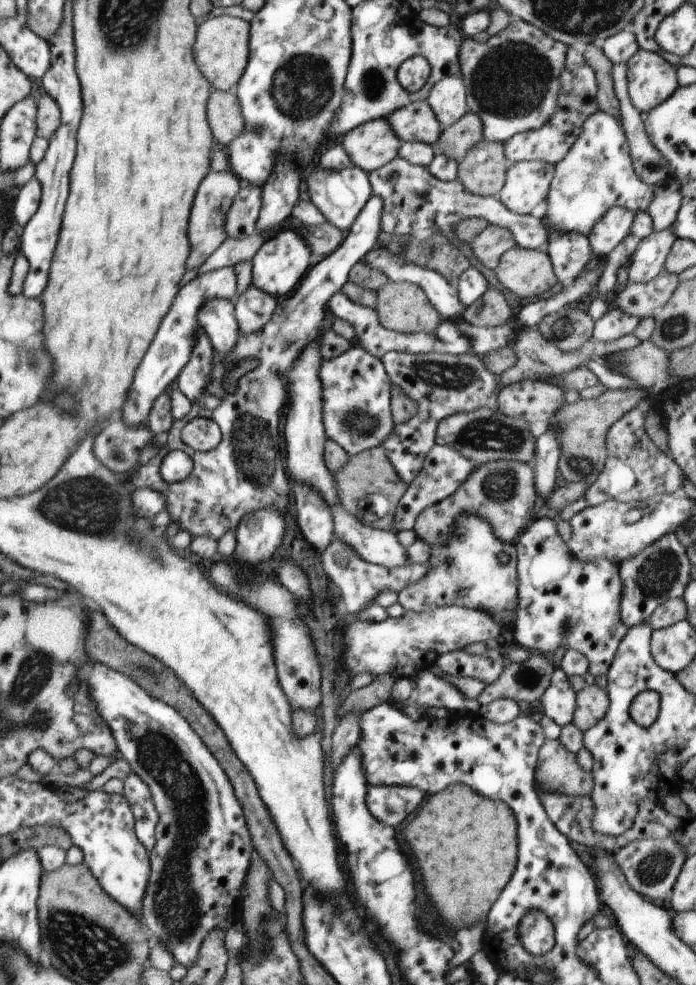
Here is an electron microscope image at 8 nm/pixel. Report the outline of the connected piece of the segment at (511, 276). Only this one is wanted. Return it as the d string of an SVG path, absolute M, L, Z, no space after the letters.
M513 246L501 256L494 272L499 284L509 292L518 298L533 298L555 284L556 273L551 265L547 252Z

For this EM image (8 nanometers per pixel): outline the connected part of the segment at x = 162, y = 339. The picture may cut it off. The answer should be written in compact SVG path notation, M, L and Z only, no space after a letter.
M225 267L218 271L197 276L187 283L179 298L173 306L173 312L165 318L165 324L161 324L161 332L157 334L157 340L153 340L153 348L149 348L149 356L141 362L141 368L137 370L135 380L128 390L127 400L121 410L121 420L130 427L145 427L150 419L150 412L156 403L155 400L164 395L170 382L178 380L180 372L191 359L196 330L201 327L198 321L200 308L205 302L215 297L234 300L238 291L238 274L235 268Z

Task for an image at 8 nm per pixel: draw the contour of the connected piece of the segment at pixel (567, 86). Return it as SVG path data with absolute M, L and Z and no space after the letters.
M573 48L567 50L559 81L560 91L556 96L558 108L553 120L549 120L549 124L544 124L537 130L517 133L503 142L509 164L517 161L545 161L555 165L567 154L572 142L580 133L584 120L598 111L593 69L585 62L584 56Z

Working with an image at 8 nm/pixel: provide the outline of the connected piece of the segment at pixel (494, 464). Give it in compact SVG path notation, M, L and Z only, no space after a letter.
M512 460L489 461L475 465L467 478L447 498L422 510L417 515L412 530L426 545L439 544L448 539L457 515L473 513L483 517L491 525L493 534L498 539L513 543L519 538L519 531L526 530L525 524L531 518L535 497L534 472L527 463Z

